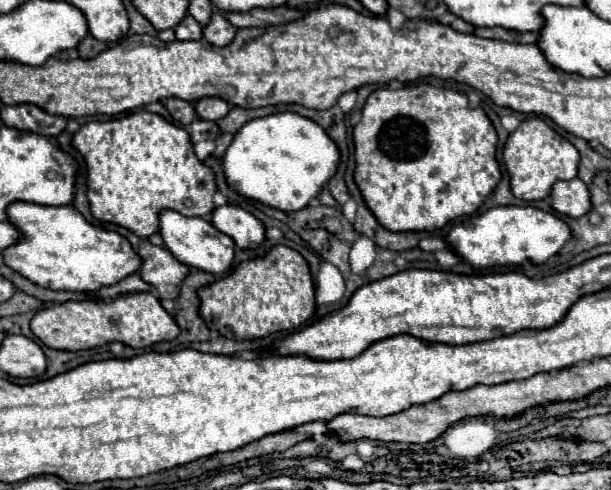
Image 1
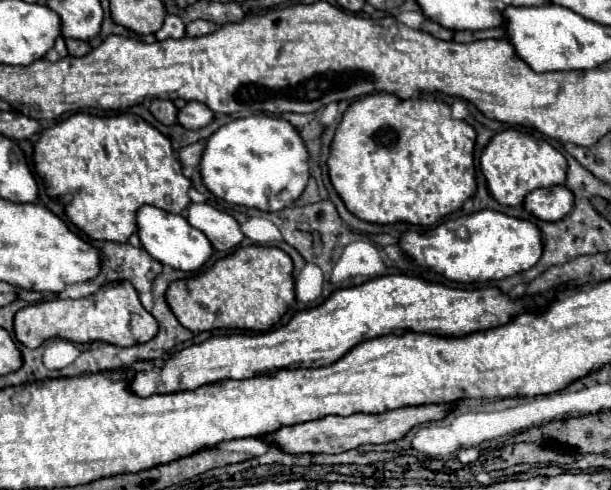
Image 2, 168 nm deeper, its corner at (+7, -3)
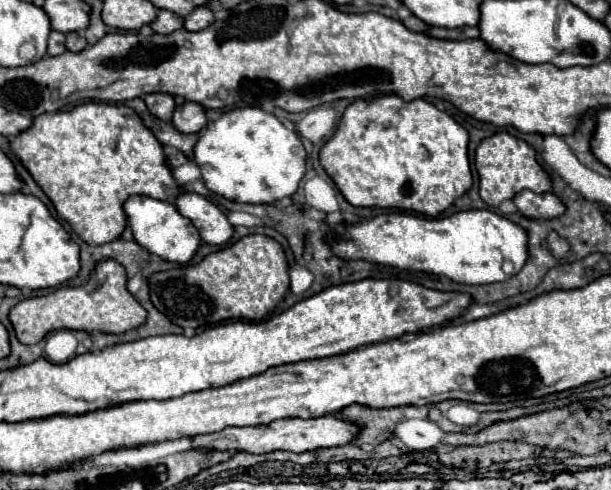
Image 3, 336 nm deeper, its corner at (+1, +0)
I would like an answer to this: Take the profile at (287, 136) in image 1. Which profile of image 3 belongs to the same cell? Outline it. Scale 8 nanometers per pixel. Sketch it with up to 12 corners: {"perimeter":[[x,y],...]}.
{"perimeter":[[258,107],[206,125],[194,161],[238,203],[292,197],[300,137]]}

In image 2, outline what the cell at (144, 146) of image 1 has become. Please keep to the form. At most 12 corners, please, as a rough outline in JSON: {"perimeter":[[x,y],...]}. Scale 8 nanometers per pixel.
{"perimeter":[[78,112],[32,162],[90,240],[128,242],[144,204],[182,214],[170,140]]}

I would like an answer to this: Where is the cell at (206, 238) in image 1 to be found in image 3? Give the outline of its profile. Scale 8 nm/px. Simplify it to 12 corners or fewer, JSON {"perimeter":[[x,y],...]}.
{"perimeter":[[146,195],[124,203],[134,239],[186,265],[198,229],[176,205]]}

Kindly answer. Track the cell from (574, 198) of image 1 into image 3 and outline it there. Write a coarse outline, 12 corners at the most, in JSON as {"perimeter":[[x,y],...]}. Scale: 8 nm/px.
{"perimeter":[[522,191],[514,199],[522,215],[554,219],[566,211],[550,193]]}

